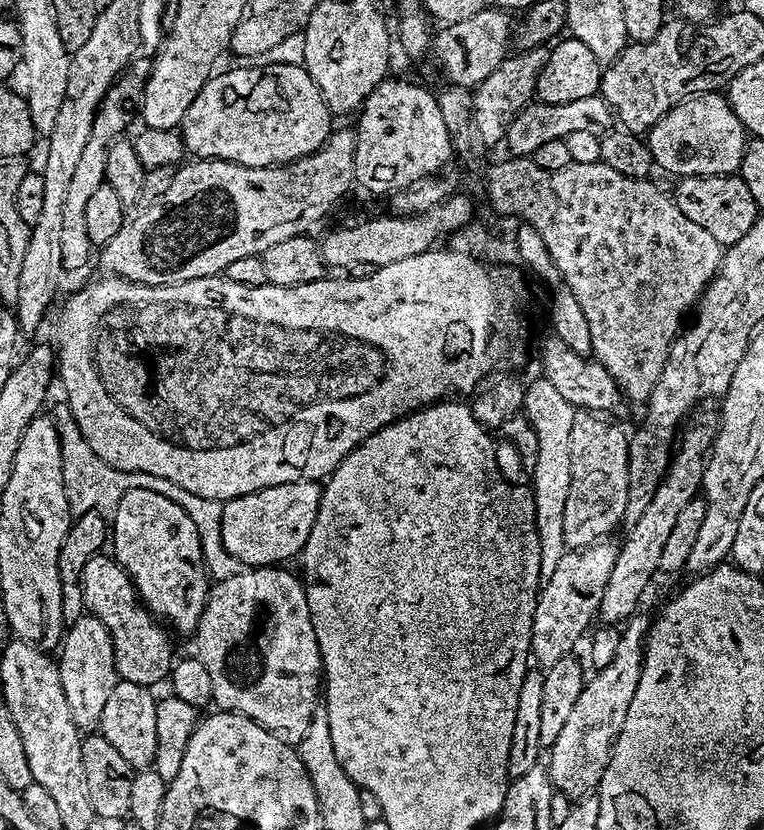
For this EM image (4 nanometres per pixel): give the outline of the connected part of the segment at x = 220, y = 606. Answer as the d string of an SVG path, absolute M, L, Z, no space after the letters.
M269 566L266 568L253 568L251 570L241 570L233 577L225 580L217 580L208 589L208 601L202 610L199 620L195 621L196 628L196 649L194 655L202 666L210 673L210 686L212 687L212 704L222 712L237 712L262 726L274 738L293 746L299 746L303 735L306 734L306 726L310 726L313 716L318 711L316 699L322 696L322 665L320 662L320 647L314 634L314 626L310 618L310 606L306 602L304 586L299 575L291 576L284 566Z

